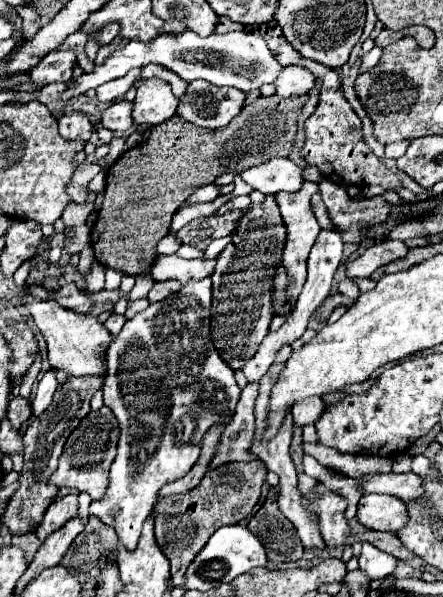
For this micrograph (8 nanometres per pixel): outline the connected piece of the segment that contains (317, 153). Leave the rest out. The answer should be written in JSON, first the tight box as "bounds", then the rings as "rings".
{"bounds":[258,22,402,192],"rings":[[[270,22],[270,24],[264,24],[264,26],[258,26],[258,34],[266,40],[270,52],[276,56],[276,60],[280,64],[298,64],[302,68],[308,68],[316,76],[316,82],[320,86],[318,106],[312,112],[312,116],[304,122],[306,140],[304,140],[304,146],[300,150],[302,160],[306,160],[310,166],[316,166],[326,180],[332,180],[336,184],[342,184],[342,186],[350,186],[352,184],[352,186],[358,186],[358,188],[374,184],[374,186],[382,186],[386,190],[398,192],[398,188],[402,188],[398,176],[394,172],[390,172],[374,156],[374,152],[366,144],[366,140],[362,136],[362,122],[360,122],[358,114],[352,110],[350,102],[344,98],[342,82],[338,78],[338,72],[332,70],[332,68],[326,68],[326,66],[322,66],[322,64],[314,62],[314,60],[302,58],[292,48],[292,44],[288,44],[288,40],[284,38],[282,28],[278,24]]]}

